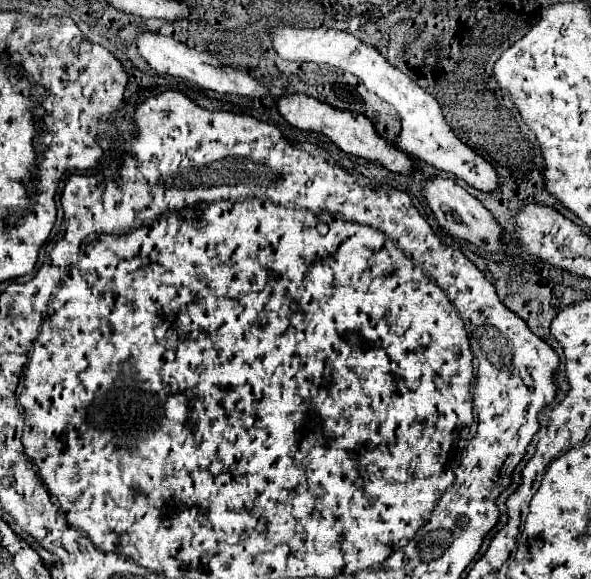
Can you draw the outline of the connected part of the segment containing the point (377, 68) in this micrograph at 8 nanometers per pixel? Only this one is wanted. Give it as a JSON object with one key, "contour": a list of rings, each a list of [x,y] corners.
{"contour":[[[276,28],[272,40],[274,40],[274,50],[282,58],[296,60],[296,62],[316,62],[316,64],[340,68],[344,72],[352,72],[360,80],[364,80],[368,90],[372,90],[382,100],[392,104],[402,118],[402,130],[396,140],[400,150],[404,150],[412,156],[418,156],[420,160],[436,166],[438,170],[452,172],[454,176],[466,180],[470,186],[474,186],[478,190],[490,192],[496,188],[498,178],[496,178],[494,168],[454,136],[450,126],[444,122],[440,104],[426,90],[422,90],[418,84],[414,84],[406,74],[402,74],[400,70],[390,66],[386,62],[386,58],[382,54],[378,54],[378,50],[374,50],[372,46],[364,44],[362,40],[354,38],[348,32],[322,30],[322,28],[318,28],[318,30]]]}

